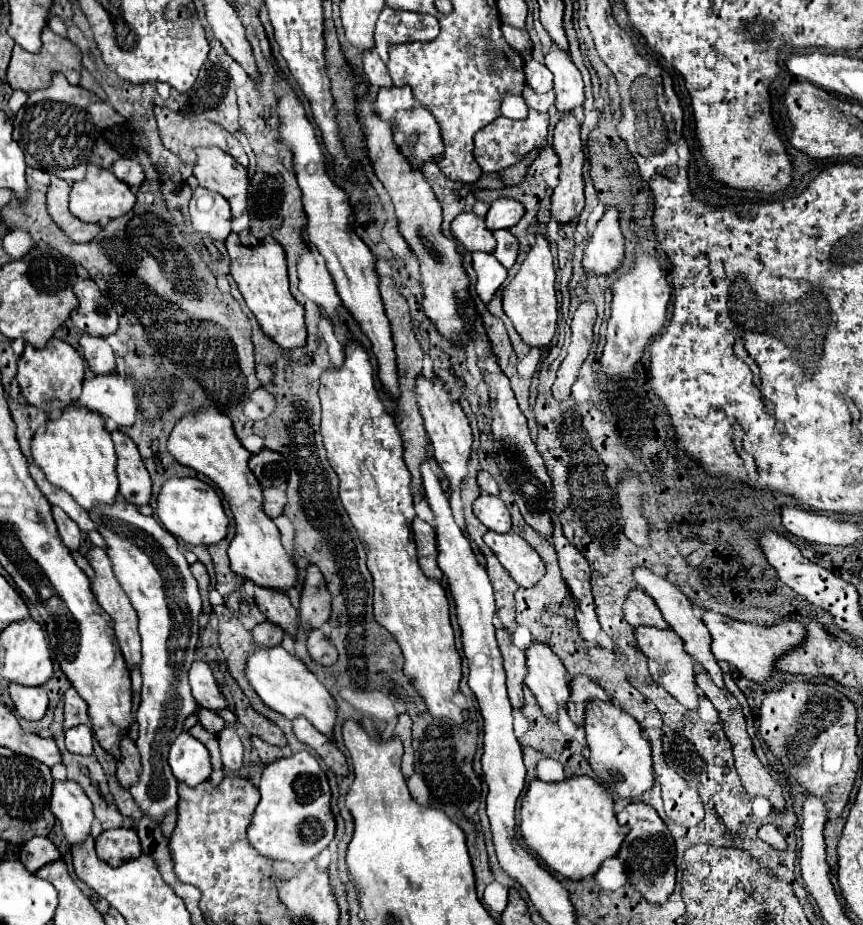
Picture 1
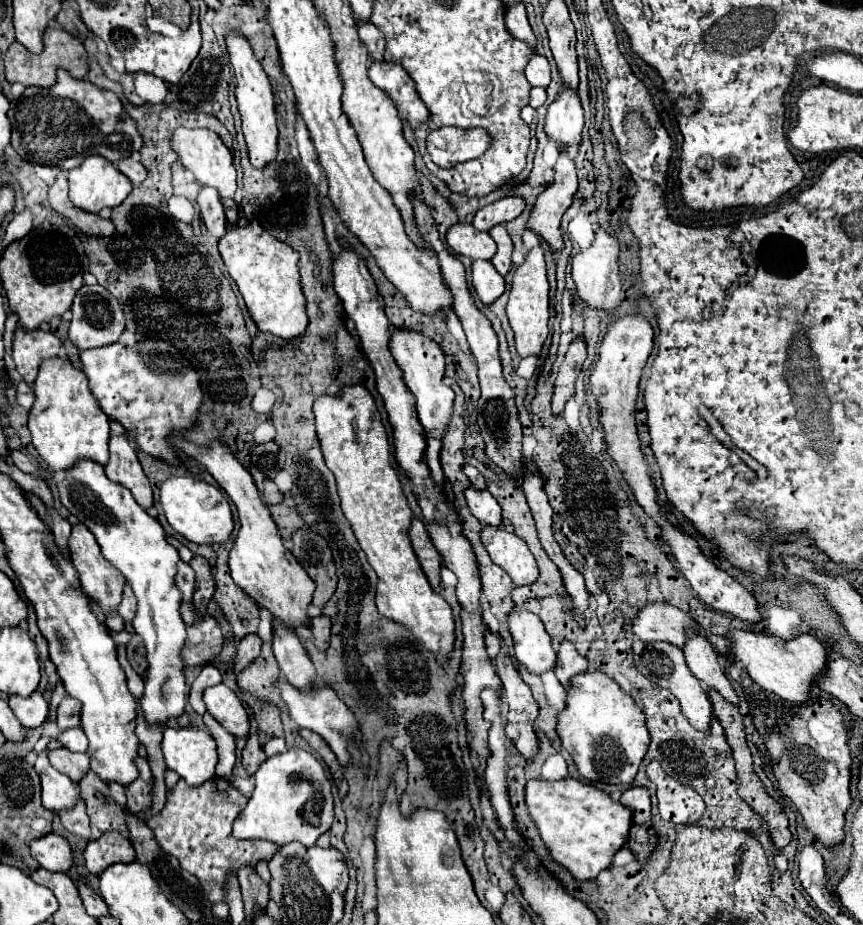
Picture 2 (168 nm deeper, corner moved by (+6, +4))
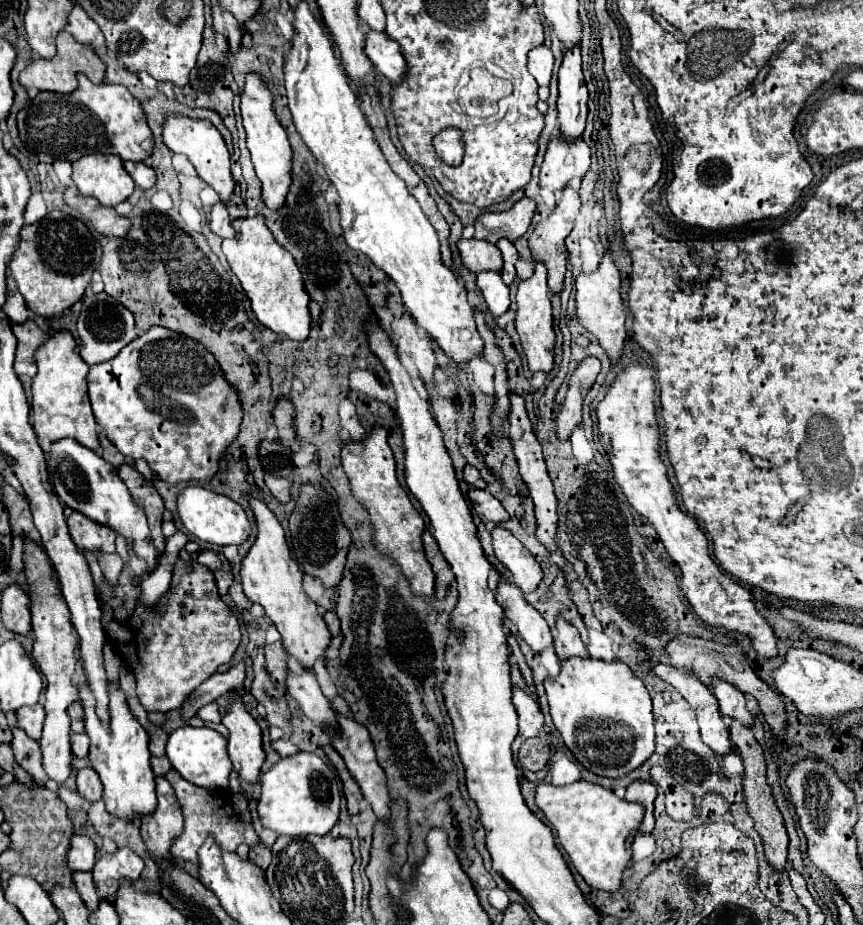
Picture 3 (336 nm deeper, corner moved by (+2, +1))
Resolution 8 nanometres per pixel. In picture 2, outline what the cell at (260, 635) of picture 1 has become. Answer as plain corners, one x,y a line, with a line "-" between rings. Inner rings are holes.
248,635
238,643
238,651
234,655
234,673
242,671
246,665
250,665
260,655
262,641
258,635

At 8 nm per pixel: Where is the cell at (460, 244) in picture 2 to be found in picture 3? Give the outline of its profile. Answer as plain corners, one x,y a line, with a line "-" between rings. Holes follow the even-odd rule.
470,238
458,240
458,250
460,250
460,258
464,262
464,266
472,272
482,272
482,270
502,270
502,254
500,250
486,242
486,240
478,240
478,238

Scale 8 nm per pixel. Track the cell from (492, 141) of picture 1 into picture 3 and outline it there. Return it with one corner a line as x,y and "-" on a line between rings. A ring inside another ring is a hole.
458,128
442,130
440,136
434,138
434,148
436,148
436,154
442,162
446,162
450,166
462,164
464,144
462,144
462,134
458,132

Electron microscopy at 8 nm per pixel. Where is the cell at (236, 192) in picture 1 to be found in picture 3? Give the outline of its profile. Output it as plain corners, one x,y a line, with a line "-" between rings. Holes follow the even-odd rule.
168,116
164,124
164,144
174,152
174,154
184,154
192,166
196,168
198,176
212,186
222,202
228,202
234,194
234,178
230,172
230,154
224,144
222,134
208,122
208,120
192,120
184,116

